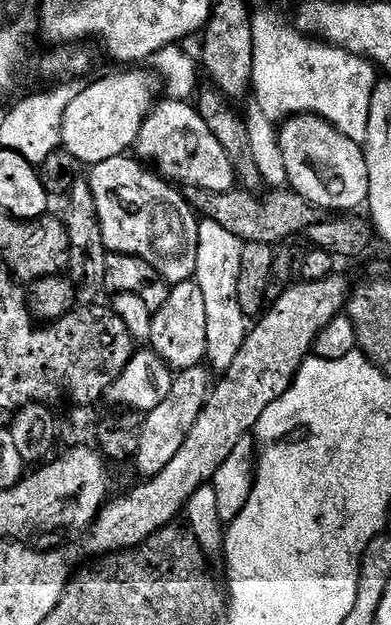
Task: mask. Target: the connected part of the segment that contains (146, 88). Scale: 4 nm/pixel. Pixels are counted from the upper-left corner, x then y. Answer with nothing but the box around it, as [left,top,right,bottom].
[61,70,153,166]

